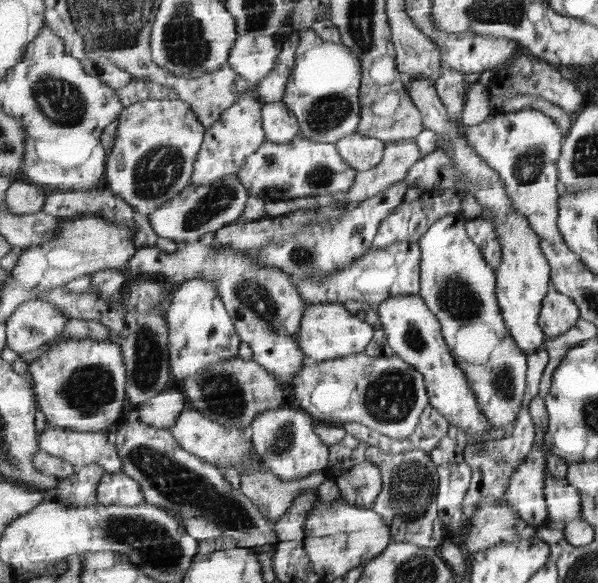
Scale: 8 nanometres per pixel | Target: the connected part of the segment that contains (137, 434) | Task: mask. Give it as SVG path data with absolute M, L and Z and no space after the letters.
M140 419L121 420L111 432L119 455L123 458L123 472L140 482L147 504L164 507L166 510L174 509L186 521L194 517L204 517L216 522L224 530L224 536L235 540L242 548L261 550L263 545L278 544L280 539L275 533L275 525L278 522L266 520L250 498L245 498L240 489L233 490L230 483L224 479L223 470L182 448L171 430L158 429L157 426L148 425Z

